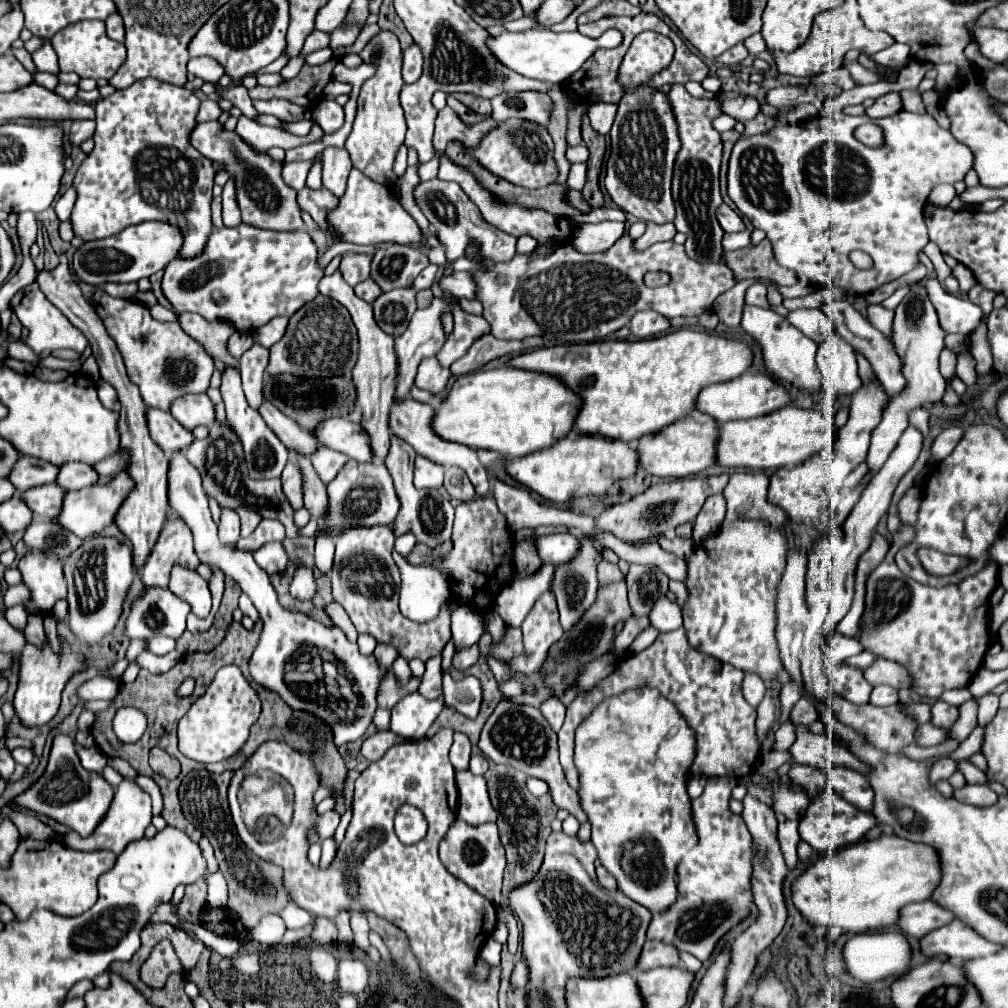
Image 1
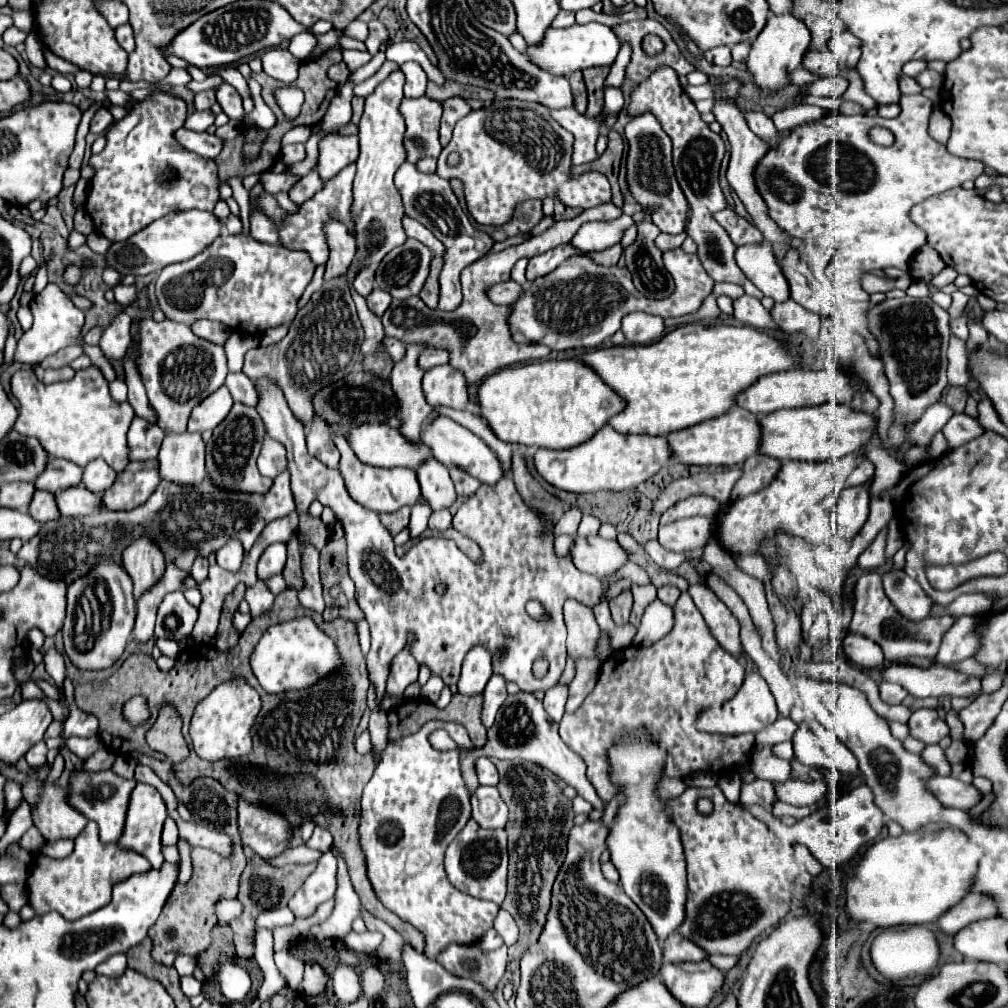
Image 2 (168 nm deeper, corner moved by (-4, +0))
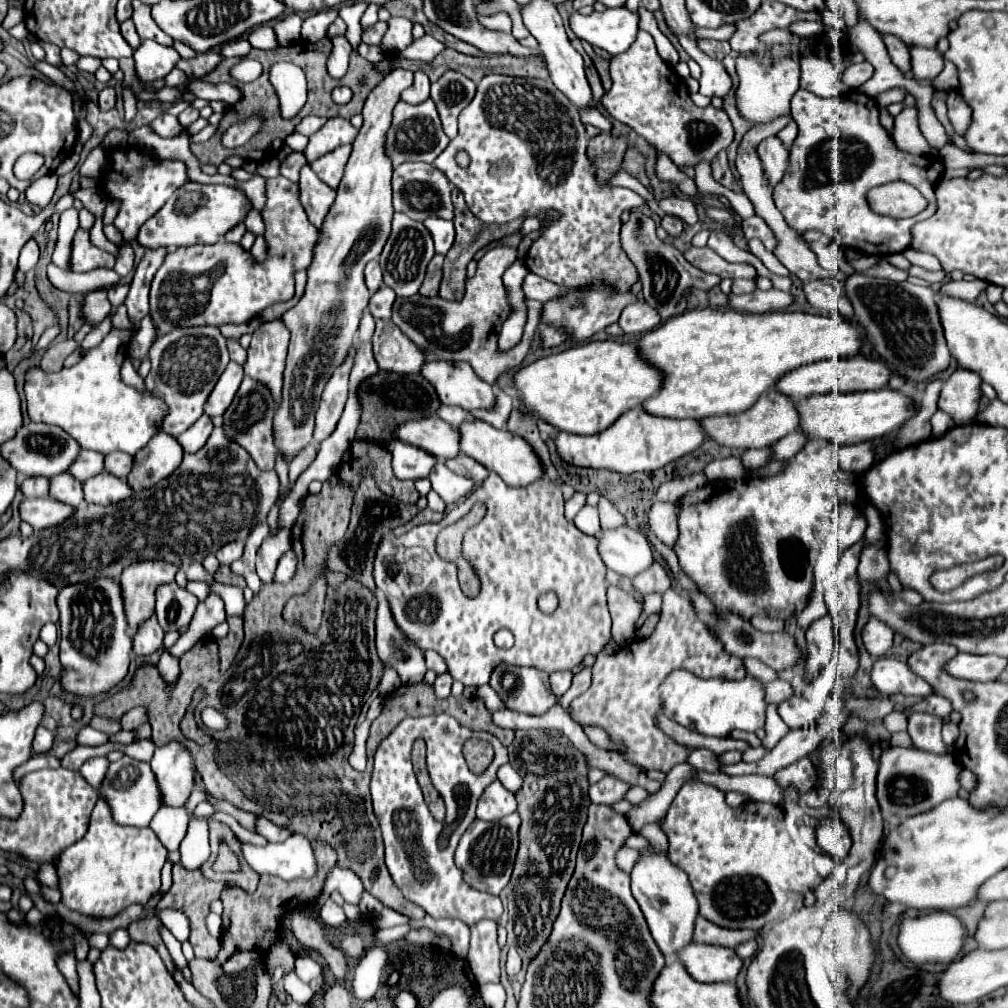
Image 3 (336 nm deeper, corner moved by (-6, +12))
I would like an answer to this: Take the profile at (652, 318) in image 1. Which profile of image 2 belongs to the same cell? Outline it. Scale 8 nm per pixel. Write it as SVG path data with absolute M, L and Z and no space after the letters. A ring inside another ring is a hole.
M635 312L635 314L627 314L623 318L621 330L629 344L651 344L663 336L665 326L663 326L661 316Z

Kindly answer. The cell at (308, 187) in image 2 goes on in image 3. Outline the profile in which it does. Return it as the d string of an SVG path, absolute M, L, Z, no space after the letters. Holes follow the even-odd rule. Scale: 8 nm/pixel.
M295 152L291 154L283 164L281 164L281 174L285 178L289 178L291 182L299 182L299 172L301 168L307 164L307 158L303 152Z

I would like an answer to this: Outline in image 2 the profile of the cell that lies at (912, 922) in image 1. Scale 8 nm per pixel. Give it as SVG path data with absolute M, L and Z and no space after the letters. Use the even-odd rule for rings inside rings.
M971 892L965 900L961 900L957 906L953 906L949 912L945 912L939 920L937 926L945 932L955 936L955 932L963 930L967 924L983 918L997 916L997 902L993 896L981 894L981 892Z

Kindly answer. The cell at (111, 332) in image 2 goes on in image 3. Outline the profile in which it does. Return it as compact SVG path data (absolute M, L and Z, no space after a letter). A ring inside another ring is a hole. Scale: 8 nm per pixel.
M111 328L103 342L91 348L81 362L71 368L45 372L41 366L31 366L25 374L29 418L33 422L47 422L65 428L65 432L77 440L81 448L101 454L117 450L131 456L137 454L149 442L149 438L159 432L165 404L149 396L149 392L139 394L135 388L123 384L119 368L125 360L129 340L131 334L127 330Z

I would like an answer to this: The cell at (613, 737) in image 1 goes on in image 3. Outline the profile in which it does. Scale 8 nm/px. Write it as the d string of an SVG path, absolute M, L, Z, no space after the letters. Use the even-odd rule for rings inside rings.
M651 844L639 850L639 860L631 872L631 892L639 902L657 946L665 956L679 952L691 942L693 920L697 918L697 900L687 874L669 860L667 852L653 852Z

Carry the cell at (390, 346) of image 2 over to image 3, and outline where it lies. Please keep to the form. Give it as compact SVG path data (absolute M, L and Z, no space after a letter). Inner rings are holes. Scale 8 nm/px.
M377 320L373 334L373 354L381 370L413 374L425 364L423 350L413 344L391 320Z

